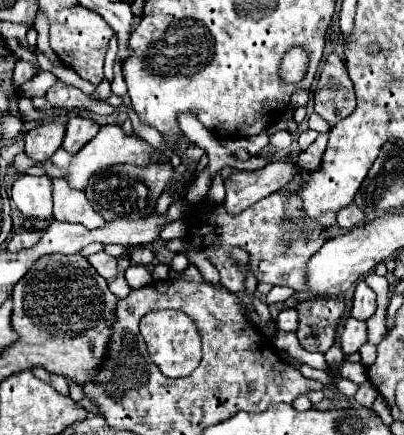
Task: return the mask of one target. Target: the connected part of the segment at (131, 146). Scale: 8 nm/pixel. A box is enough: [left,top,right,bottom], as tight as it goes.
[51,124,175,190]

